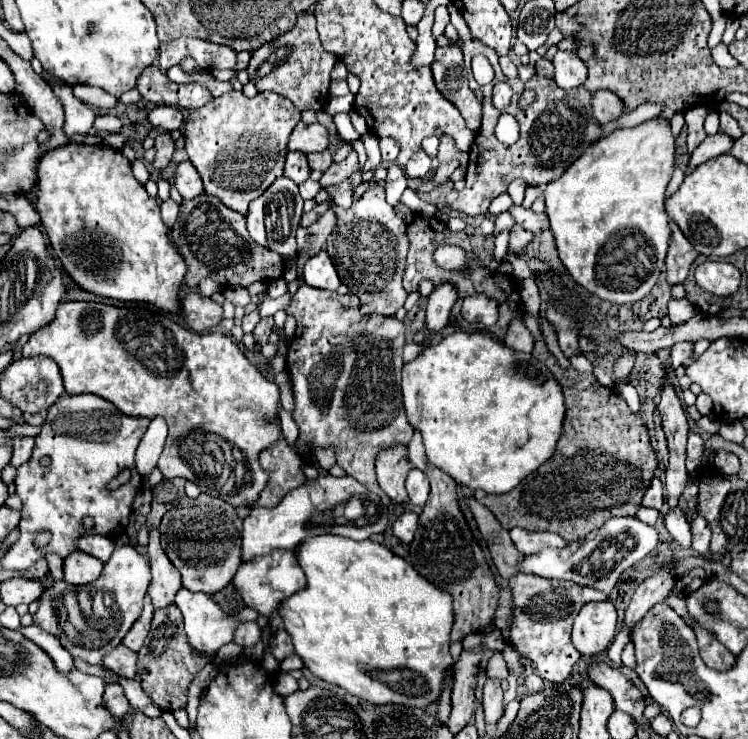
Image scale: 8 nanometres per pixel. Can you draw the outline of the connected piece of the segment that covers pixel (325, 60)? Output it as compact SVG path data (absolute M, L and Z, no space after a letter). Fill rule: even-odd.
M302 12L298 14L296 26L290 32L258 48L258 52L252 52L246 72L250 74L250 80L256 84L258 92L274 90L276 94L292 100L298 110L324 110L328 104L330 72L336 62L338 58L322 48L314 14Z

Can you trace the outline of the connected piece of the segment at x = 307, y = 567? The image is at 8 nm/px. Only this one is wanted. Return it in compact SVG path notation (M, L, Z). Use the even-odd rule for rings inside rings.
M332 534L306 538L296 550L296 560L306 574L306 588L282 600L278 614L304 666L324 682L336 684L372 704L406 704L422 708L436 702L442 690L444 672L452 666L448 652L454 616L450 594L434 588L426 578L418 576L404 558L372 540L354 542Z

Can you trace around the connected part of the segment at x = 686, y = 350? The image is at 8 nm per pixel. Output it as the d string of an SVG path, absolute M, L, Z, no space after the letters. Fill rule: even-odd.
M678 342L670 348L670 358L672 358L672 366L678 368L684 364L684 360L692 354L694 350L694 344L692 342Z

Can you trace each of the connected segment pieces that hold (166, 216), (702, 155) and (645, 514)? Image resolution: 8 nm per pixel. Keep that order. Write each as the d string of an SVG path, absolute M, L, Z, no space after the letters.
M166 200L166 202L162 202L160 210L162 210L162 220L164 220L164 224L166 224L168 228L172 228L174 222L176 222L176 216L178 216L178 204L172 202L172 200Z
M716 134L716 136L708 136L692 154L690 154L690 160L688 160L688 172L692 172L696 166L700 166L702 162L718 156L718 154L724 154L732 148L732 142L728 136L722 136L722 134Z
M641 506L636 513L636 517L641 520L642 522L649 524L649 525L655 525L657 519L659 518L659 511L653 509L653 508L646 508Z

